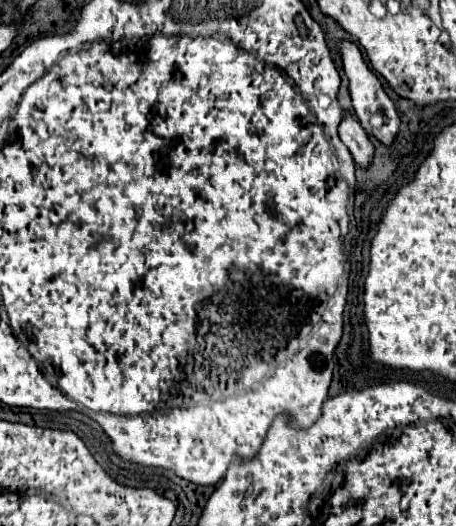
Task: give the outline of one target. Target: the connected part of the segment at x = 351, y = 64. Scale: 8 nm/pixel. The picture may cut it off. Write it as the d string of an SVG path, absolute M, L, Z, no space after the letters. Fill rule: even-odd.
M342 39L342 41L338 43L338 49L340 49L340 55L342 55L344 73L346 73L346 77L348 77L348 89L350 89L350 97L352 97L352 107L354 107L358 119L362 121L366 133L374 135L374 137L376 137L378 141L382 141L384 145L390 145L390 143L394 141L396 133L398 133L398 127L400 127L400 119L398 119L398 115L396 115L396 107L394 107L392 99L384 93L384 89L382 89L378 77L368 69L368 65L366 65L366 61L362 59L362 53L360 53L360 49L358 49L358 45L356 45L354 41ZM374 115L380 115L380 117L382 117L382 125L380 125L380 127L372 127L372 125L370 125L370 119L372 119Z

